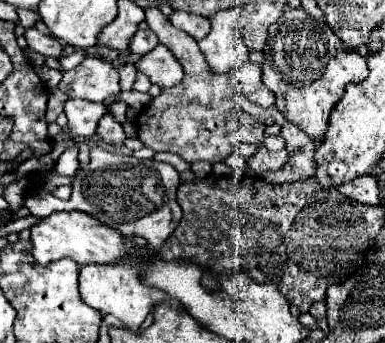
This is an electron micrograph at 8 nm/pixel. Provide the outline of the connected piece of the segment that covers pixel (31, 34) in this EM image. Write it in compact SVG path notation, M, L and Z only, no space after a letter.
M28 27L24 33L24 39L32 51L42 53L46 57L60 57L62 53L62 45L58 43L58 39L40 33L36 27Z

